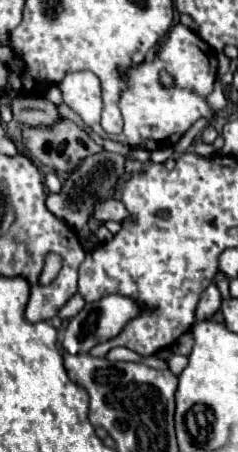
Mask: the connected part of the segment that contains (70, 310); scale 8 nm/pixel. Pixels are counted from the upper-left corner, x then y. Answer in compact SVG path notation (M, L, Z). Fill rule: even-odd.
M75 294L61 310L59 310L59 318L61 320L65 320L65 318L73 318L81 308L83 308L83 304L85 304L85 300L83 298L79 298L79 294Z

